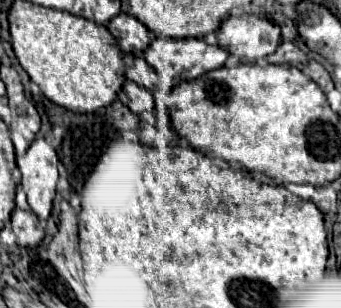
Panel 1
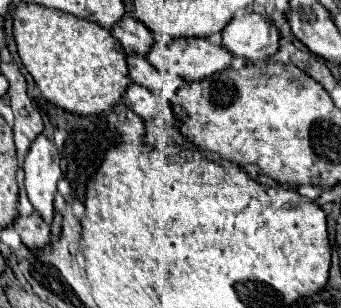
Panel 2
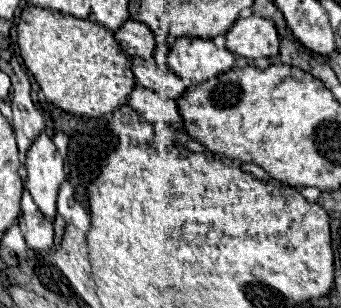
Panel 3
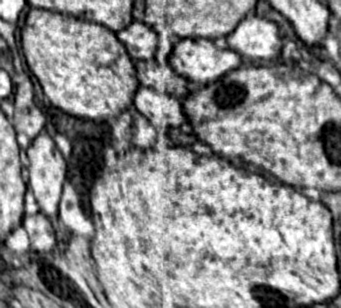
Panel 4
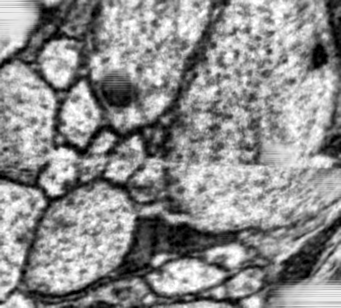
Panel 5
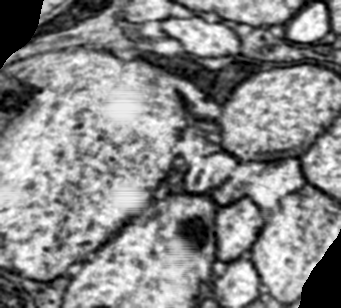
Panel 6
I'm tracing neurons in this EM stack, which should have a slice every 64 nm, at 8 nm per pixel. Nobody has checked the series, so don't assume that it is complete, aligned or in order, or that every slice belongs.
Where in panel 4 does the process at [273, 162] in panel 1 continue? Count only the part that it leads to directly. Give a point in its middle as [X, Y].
[289, 123]

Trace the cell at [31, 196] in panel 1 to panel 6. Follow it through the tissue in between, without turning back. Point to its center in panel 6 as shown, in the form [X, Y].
[200, 40]

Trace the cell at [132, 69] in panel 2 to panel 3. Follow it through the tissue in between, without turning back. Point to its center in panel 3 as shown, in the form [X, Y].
[148, 74]

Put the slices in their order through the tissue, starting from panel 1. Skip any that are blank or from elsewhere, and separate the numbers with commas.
1, 2, 3, 4, 5, 6

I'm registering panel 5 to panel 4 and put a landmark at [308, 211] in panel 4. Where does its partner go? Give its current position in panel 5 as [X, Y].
[232, 19]

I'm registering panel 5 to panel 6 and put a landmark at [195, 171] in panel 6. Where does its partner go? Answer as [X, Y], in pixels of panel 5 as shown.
[142, 147]

